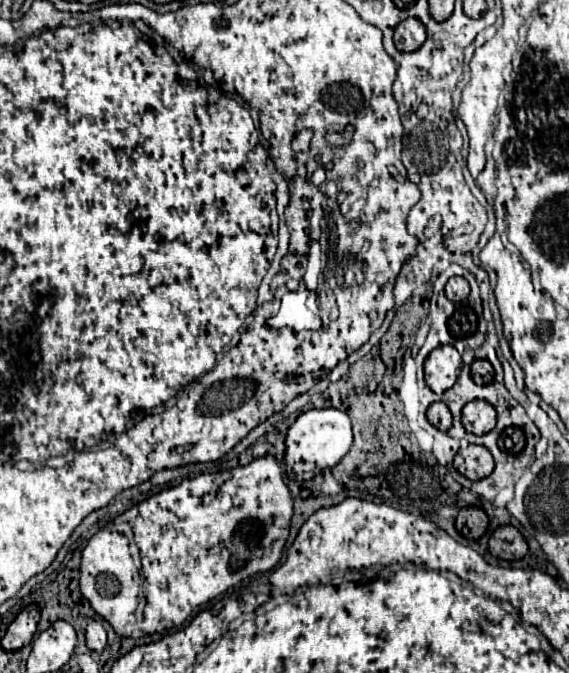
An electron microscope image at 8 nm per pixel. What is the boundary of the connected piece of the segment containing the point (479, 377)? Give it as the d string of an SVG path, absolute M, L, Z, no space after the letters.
M478 359L470 366L472 378L478 384L487 384L493 378L494 369L488 360Z

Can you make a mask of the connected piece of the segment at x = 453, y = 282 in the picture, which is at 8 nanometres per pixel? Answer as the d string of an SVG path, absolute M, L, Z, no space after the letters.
M454 276L454 278L448 280L448 284L446 284L446 296L448 296L448 300L452 300L452 302L464 302L468 298L468 294L470 294L470 284L468 284L466 278Z

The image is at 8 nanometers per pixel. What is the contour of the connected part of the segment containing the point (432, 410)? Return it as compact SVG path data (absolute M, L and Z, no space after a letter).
M434 402L428 408L428 420L432 426L440 428L440 430L448 430L452 426L452 414L448 410L448 406L444 402Z

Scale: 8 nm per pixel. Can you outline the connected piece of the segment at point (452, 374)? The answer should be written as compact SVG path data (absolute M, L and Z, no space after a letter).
M450 344L434 348L424 360L424 374L426 384L436 392L442 394L454 386L462 368L462 358L458 350Z

